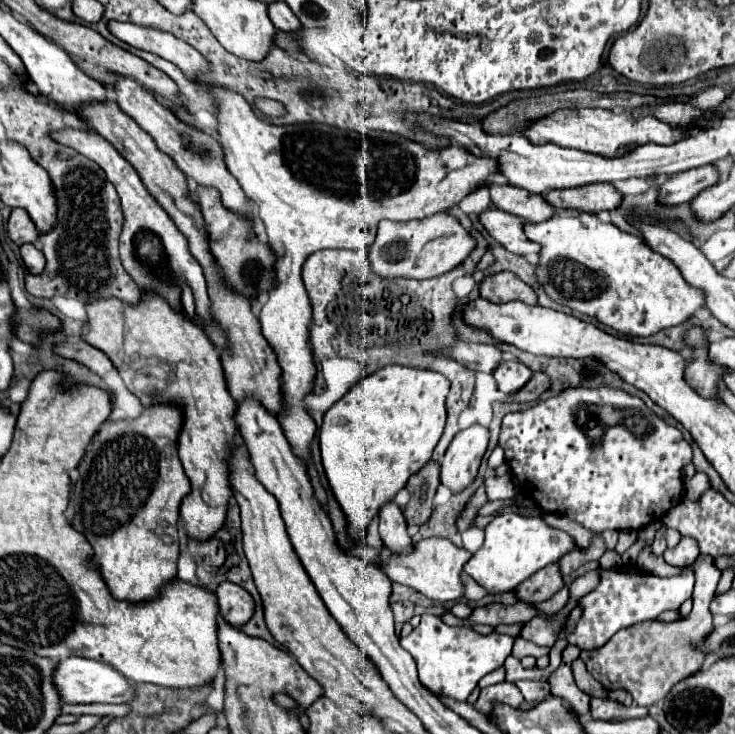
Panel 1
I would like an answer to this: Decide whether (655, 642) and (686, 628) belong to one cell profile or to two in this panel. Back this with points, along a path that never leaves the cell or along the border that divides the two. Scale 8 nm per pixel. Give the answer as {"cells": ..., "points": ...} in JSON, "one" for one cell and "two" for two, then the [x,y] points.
{"cells":"one","points":[[670,637]]}

